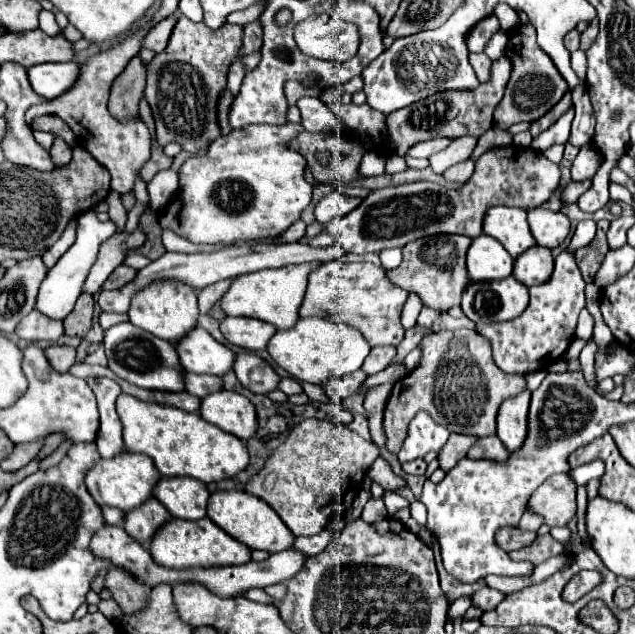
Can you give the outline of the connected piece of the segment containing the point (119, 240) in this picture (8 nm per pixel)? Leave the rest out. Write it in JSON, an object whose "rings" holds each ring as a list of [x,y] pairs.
{"rings":[[[137,227],[133,233],[121,231],[121,233],[111,235],[99,249],[97,261],[93,263],[93,267],[85,279],[83,293],[97,295],[101,285],[105,283],[105,279],[113,273],[113,269],[125,261],[127,253],[133,249],[139,249],[143,243],[145,243],[145,233],[141,231],[141,227]]]}

